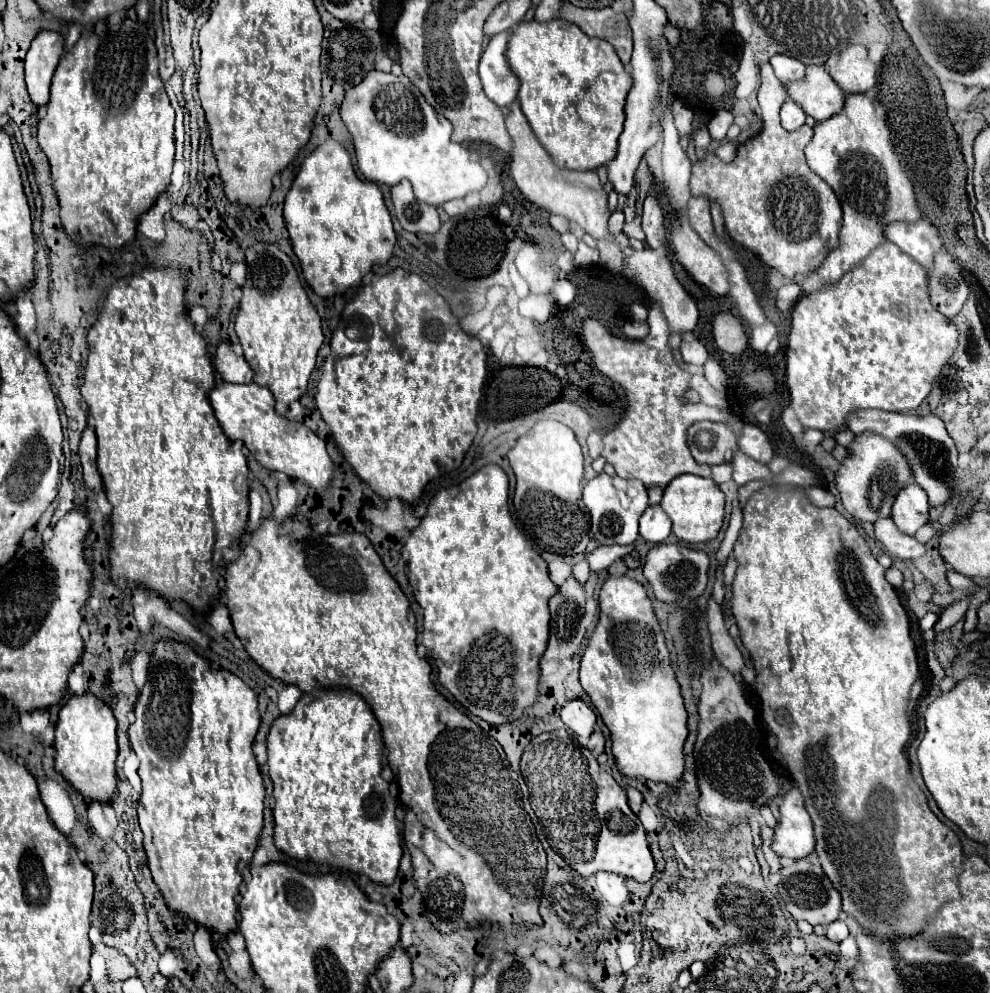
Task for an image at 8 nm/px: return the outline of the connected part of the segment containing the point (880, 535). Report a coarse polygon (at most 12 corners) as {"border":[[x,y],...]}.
{"border":[[892,518],[876,520],[874,534],[894,558],[916,560],[926,546],[900,532]]}

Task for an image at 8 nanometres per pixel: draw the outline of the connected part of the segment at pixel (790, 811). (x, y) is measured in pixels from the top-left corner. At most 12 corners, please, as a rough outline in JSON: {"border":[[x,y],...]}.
{"border":[[800,790],[786,794],[772,850],[792,860],[816,848]]}

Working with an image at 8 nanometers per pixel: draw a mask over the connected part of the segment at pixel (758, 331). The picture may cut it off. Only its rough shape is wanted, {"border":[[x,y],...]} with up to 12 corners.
{"border":[[768,320],[752,326],[750,346],[766,352],[766,346],[776,336],[776,326]]}

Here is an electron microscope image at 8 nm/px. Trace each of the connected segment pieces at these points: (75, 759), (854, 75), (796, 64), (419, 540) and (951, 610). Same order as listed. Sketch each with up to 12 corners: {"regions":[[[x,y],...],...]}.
{"regions":[[[72,696],[56,722],[56,770],[86,798],[116,792],[116,718]],[[860,44],[828,58],[846,94],[868,92],[878,66]],[[790,56],[770,58],[776,78],[788,82],[804,80],[806,66]],[[488,464],[410,532],[440,684],[490,724],[538,696],[558,586]],[[970,598],[954,602],[940,614],[934,634],[948,630],[968,608]]]}

